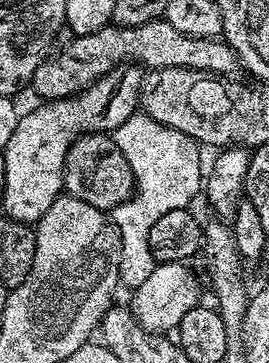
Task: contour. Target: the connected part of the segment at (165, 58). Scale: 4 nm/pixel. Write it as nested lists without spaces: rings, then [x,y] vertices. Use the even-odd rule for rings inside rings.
[[[164,18],[156,19],[155,22],[148,23],[142,27],[114,27],[108,25],[95,33],[88,33],[86,36],[76,36],[70,38],[70,40],[70,43],[61,52],[58,50],[50,57],[46,57],[39,65],[39,69],[35,69],[31,91],[38,95],[38,100],[68,99],[70,95],[75,95],[79,91],[86,91],[92,83],[99,82],[104,75],[125,64],[140,65],[145,69],[155,67],[191,69],[192,71],[203,71],[222,77],[232,76],[234,74],[232,71],[238,70],[239,67],[238,57],[228,43],[220,38],[187,37],[187,33],[179,33],[179,29],[175,29],[175,25],[165,22]]]

